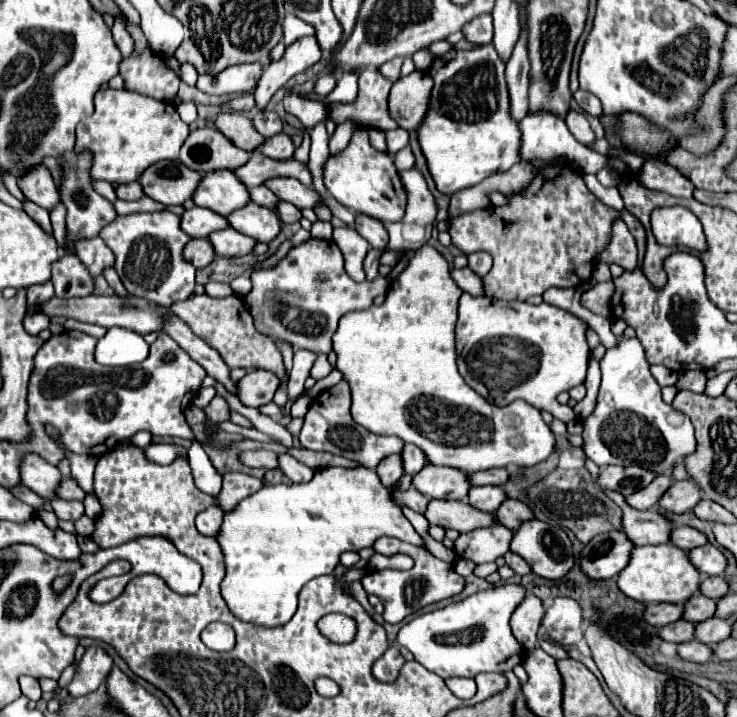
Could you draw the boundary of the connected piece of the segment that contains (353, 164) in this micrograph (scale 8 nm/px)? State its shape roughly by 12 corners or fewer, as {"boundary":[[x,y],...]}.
{"boundary":[[355,131],[327,157],[323,183],[341,205],[403,219],[393,157]]}

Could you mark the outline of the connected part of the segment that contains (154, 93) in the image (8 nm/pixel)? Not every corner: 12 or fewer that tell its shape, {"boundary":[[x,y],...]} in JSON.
{"boundary":[[127,25],[135,51],[121,63],[129,91],[173,101],[179,77]]}

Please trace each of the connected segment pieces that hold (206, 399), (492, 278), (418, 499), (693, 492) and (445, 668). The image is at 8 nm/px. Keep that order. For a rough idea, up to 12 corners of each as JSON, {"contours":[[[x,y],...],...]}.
{"contours":[[[201,387],[192,404],[204,409],[215,395],[214,387]],[[553,163],[451,219],[487,297],[589,281],[621,213]],[[415,487],[401,493],[393,491],[397,505],[409,505],[411,509],[424,513],[429,499]],[[693,479],[677,481],[659,505],[669,513],[685,513],[703,493]],[[523,585],[405,623],[397,643],[447,677],[523,661],[509,619]]]}

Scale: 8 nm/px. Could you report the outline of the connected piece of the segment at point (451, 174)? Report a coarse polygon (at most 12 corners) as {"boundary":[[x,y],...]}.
{"boundary":[[491,43],[437,57],[419,143],[441,193],[521,161]]}

